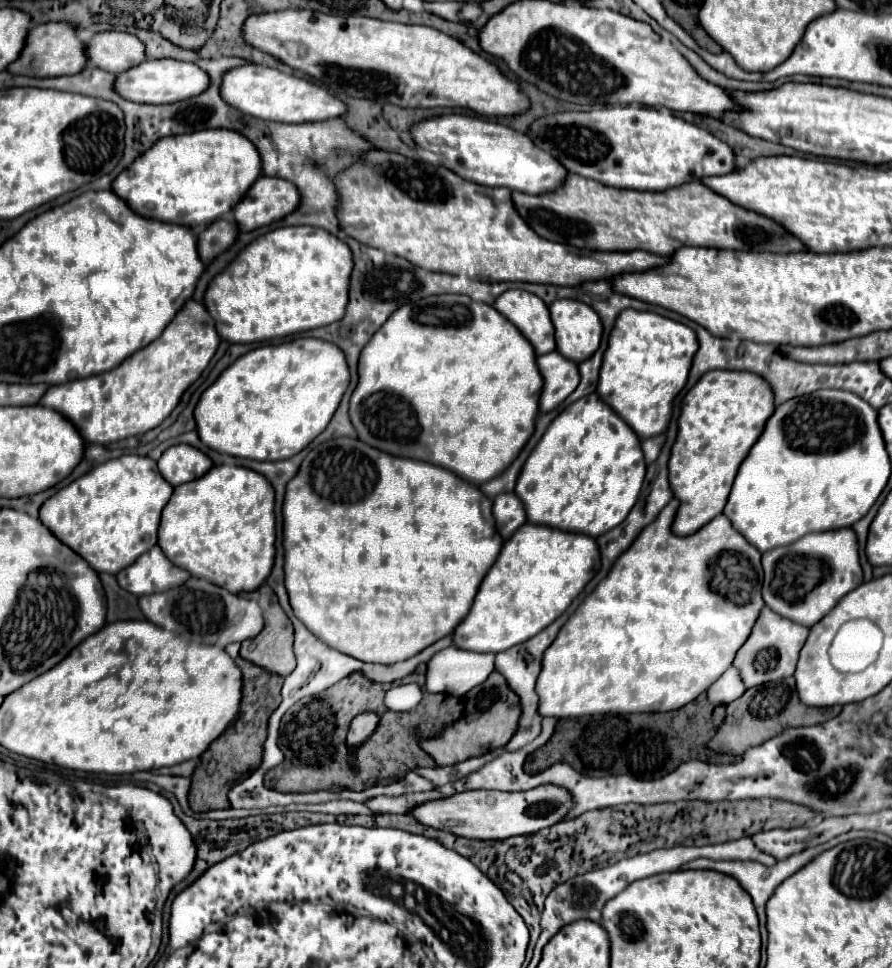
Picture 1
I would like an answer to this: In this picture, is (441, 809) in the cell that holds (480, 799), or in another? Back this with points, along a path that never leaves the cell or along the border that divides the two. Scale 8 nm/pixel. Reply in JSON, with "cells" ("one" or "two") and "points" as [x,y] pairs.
{"cells":"one","points":[[460,799]]}

